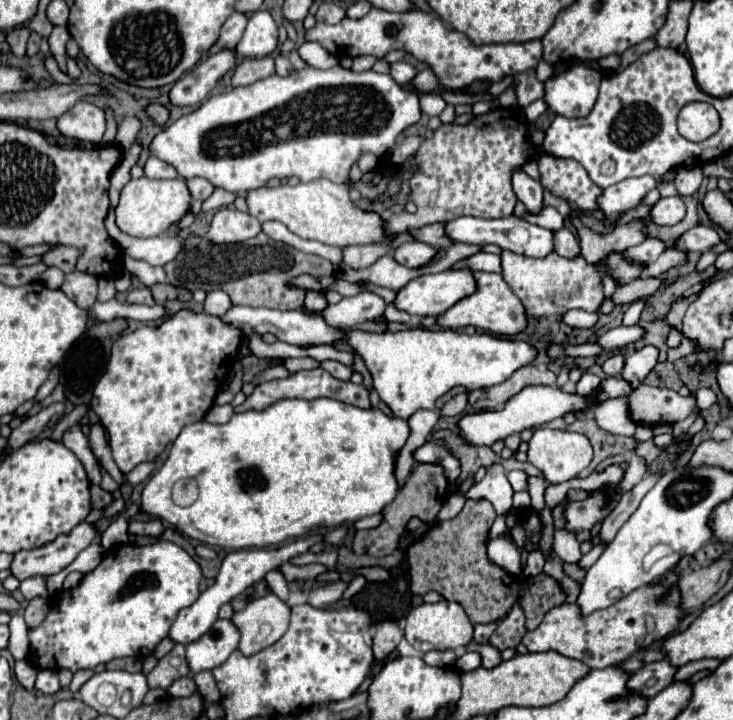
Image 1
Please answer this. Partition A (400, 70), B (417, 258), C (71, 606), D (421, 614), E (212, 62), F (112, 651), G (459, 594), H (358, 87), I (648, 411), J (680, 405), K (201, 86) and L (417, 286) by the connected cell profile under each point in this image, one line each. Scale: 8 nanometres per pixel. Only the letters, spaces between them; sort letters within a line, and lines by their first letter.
A
B
C F
D
E K
G
H
I J
L

